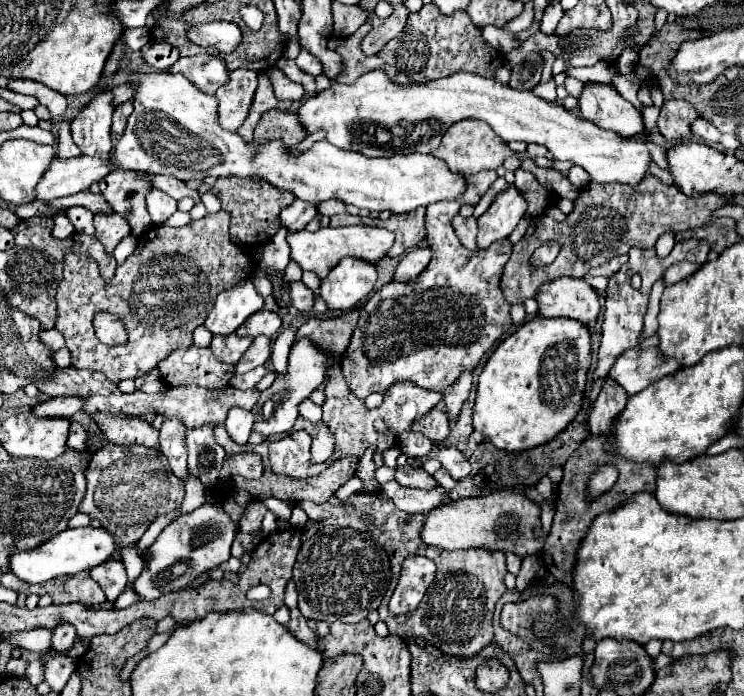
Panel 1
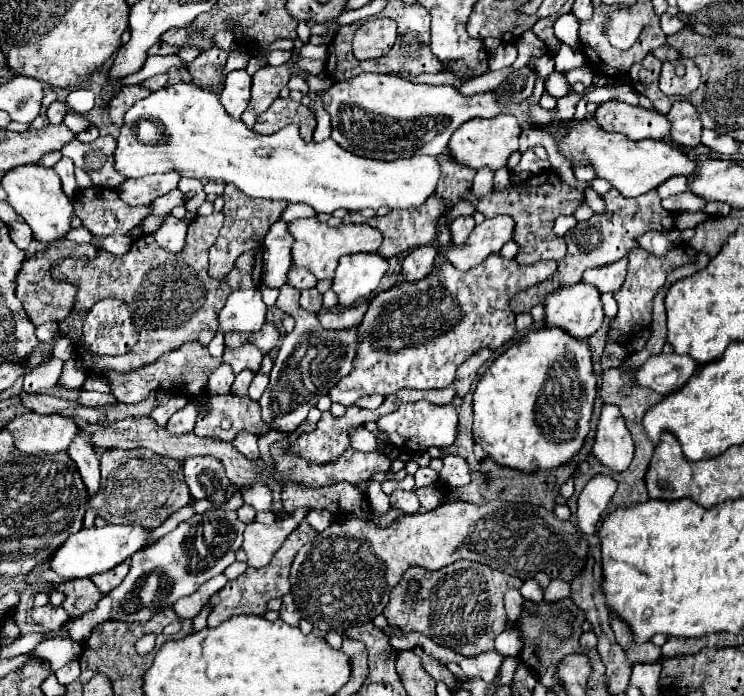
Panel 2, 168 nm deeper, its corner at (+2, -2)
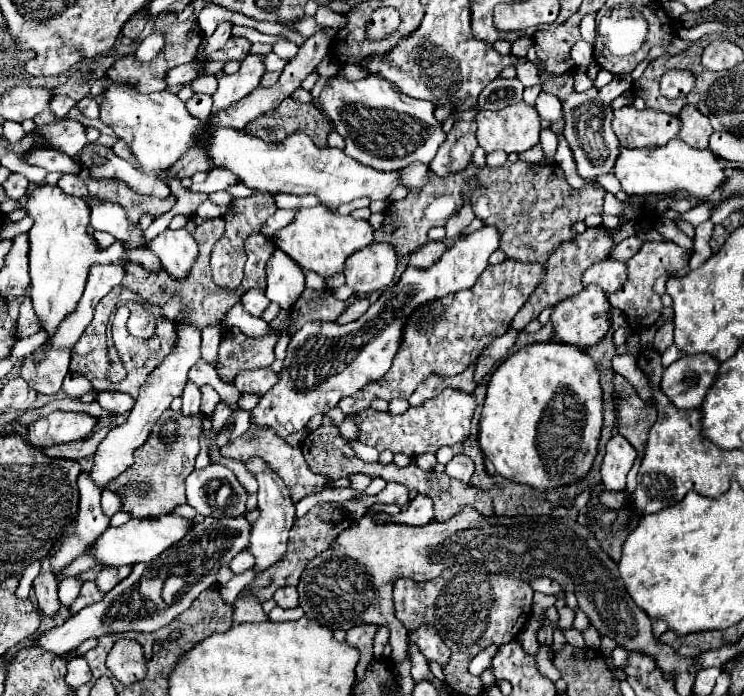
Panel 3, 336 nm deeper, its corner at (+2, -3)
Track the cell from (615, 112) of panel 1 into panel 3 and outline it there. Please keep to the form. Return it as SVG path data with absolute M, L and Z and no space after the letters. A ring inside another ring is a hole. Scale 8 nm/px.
M625 106L615 110L613 130L627 148L651 148L665 146L669 140L677 138L681 122L677 116L657 112L651 108L637 110L635 106Z

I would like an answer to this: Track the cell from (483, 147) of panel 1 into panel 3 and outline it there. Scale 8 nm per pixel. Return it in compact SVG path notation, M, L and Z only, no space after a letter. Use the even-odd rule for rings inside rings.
M523 100L517 104L511 104L499 112L489 112L489 110L481 110L475 118L477 122L477 140L479 146L485 148L485 152L493 152L493 150L505 150L507 154L511 152L523 152L533 148L535 144L539 144L539 132L541 132L541 116L535 110L535 106L525 104Z

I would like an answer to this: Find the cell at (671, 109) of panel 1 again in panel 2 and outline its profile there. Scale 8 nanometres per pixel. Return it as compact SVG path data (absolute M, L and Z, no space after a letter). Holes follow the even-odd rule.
M675 101L667 113L671 123L671 141L685 147L695 147L701 141L701 121L695 107L689 101Z

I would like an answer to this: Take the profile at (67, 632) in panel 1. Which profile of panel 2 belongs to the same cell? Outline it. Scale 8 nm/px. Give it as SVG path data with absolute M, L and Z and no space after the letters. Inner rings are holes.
M45 605L45 607L37 607L37 609L31 609L31 617L35 623L39 623L43 627L45 633L49 635L55 635L59 633L65 623L69 621L69 615L63 607L53 607L53 605Z

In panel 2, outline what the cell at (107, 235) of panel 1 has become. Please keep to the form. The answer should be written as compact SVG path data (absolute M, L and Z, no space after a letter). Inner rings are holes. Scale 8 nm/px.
M89 187L89 189L81 189L77 197L81 197L81 201L75 201L75 215L83 219L83 225L93 235L115 235L115 233L127 235L135 225L139 225L149 215L149 205L129 207L119 199L119 195L113 189Z

